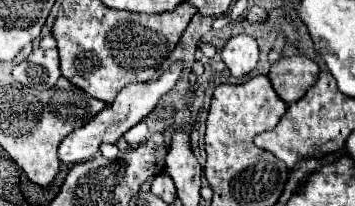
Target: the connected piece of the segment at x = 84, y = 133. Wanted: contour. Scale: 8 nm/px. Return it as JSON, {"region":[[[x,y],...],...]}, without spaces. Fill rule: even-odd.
{"region":[[[177,60],[159,80],[155,82],[149,82],[149,84],[131,84],[131,86],[125,86],[113,104],[107,104],[105,110],[101,110],[97,116],[93,116],[83,128],[77,128],[75,132],[71,132],[67,138],[63,138],[61,146],[59,146],[59,160],[67,166],[73,166],[73,164],[79,164],[79,162],[87,162],[91,158],[97,156],[99,152],[99,146],[101,142],[117,142],[131,126],[135,126],[141,118],[145,118],[155,106],[157,106],[157,100],[167,94],[175,82],[179,80],[181,72],[185,68],[185,62],[183,60]]]}

